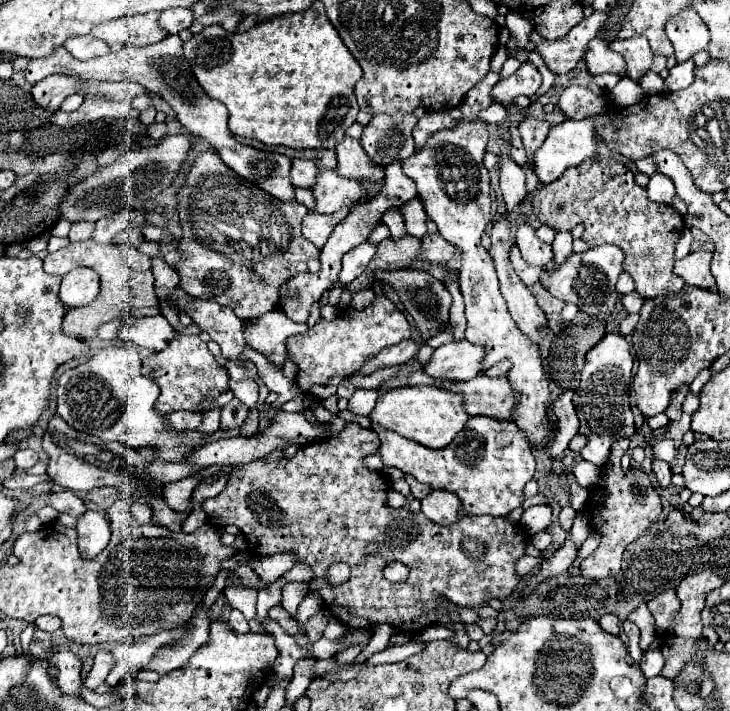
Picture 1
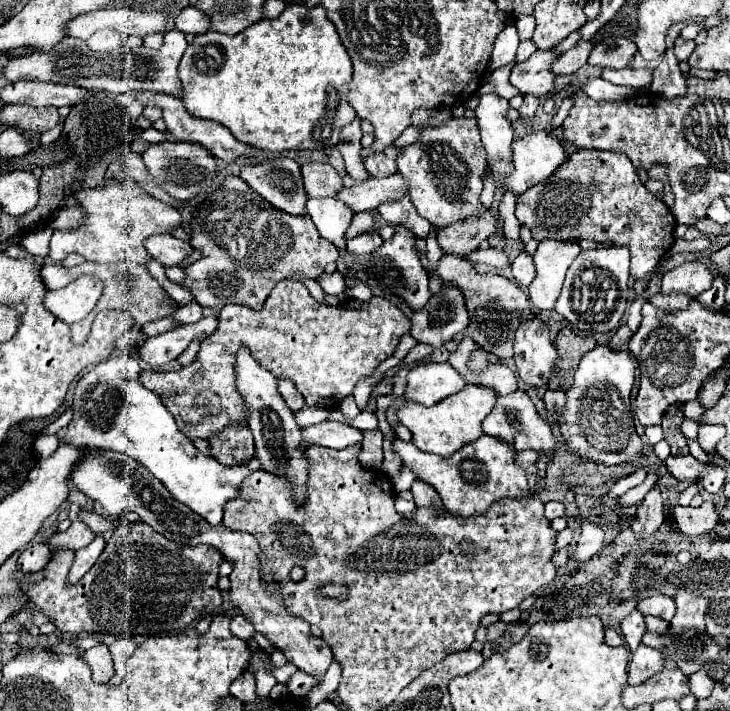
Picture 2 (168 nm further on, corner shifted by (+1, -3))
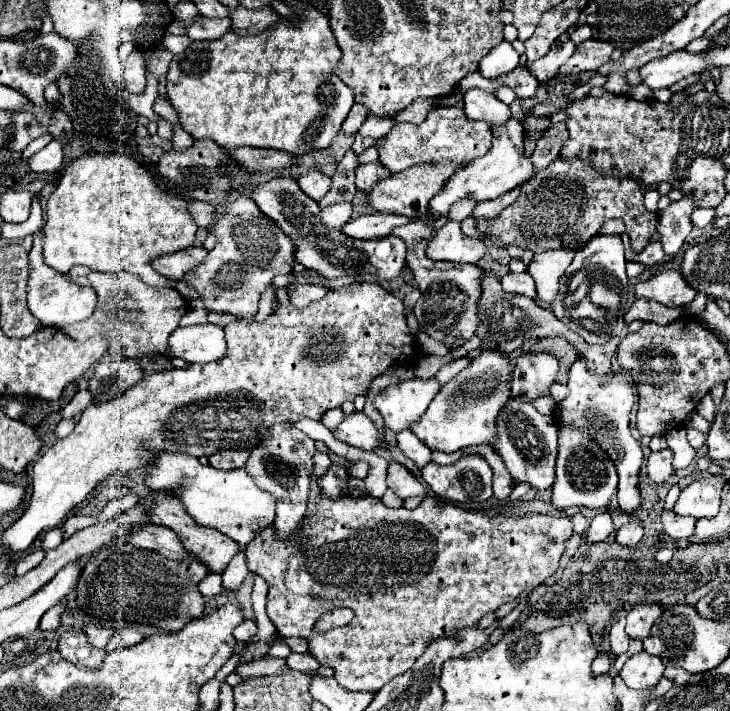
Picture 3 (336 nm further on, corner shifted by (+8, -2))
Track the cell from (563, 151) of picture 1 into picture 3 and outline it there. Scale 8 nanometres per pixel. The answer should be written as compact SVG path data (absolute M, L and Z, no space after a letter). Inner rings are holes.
M510 117L504 125L496 125L492 133L494 133L492 149L484 157L474 159L456 175L452 175L448 179L448 185L444 185L444 189L436 197L432 197L428 205L434 213L448 213L450 207L464 197L472 197L474 201L496 199L508 193L510 189L514 189L516 185L526 183L532 177L532 161L524 155L524 137L522 137L522 127L518 125L518 119Z

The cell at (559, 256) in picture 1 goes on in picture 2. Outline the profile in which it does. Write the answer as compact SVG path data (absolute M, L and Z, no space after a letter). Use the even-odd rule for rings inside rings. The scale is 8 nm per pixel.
M543 240L535 252L537 276L529 286L529 300L539 310L555 308L571 262L581 252L577 242Z

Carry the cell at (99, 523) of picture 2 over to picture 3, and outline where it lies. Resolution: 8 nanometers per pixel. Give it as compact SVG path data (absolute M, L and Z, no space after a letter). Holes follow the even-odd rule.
M146 525L140 527L140 531L128 535L128 541L134 547L140 549L154 549L156 553L160 553L162 557L166 555L168 559L188 559L188 557L196 557L194 553L188 553L180 541L176 541L176 533L172 533L170 529L164 529L162 525Z

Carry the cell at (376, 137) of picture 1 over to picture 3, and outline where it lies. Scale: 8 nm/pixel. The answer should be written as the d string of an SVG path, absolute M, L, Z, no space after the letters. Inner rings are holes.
M378 161L376 163L368 163L368 165L360 165L356 169L356 187L362 193L362 197L368 197L368 193L374 189L374 185L380 179L386 179L390 175L392 173L388 169L384 169L384 165L380 165Z

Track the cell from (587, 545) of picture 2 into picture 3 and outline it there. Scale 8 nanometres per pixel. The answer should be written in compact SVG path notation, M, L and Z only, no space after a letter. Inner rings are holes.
M600 513L594 517L594 521L590 523L590 529L586 533L586 541L588 543L596 543L596 541L606 541L610 537L610 533L614 531L612 519L608 513Z

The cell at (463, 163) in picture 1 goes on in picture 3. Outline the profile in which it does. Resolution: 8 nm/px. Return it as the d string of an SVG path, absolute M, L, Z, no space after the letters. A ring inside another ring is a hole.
M434 107L420 125L398 123L392 131L376 141L378 161L386 169L408 169L422 161L472 161L488 153L492 145L490 125L484 121L468 121L460 107Z

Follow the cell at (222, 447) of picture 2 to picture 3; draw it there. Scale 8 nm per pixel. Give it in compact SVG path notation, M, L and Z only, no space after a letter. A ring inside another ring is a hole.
M218 451L216 455L208 457L208 463L216 469L238 469L246 465L248 451Z

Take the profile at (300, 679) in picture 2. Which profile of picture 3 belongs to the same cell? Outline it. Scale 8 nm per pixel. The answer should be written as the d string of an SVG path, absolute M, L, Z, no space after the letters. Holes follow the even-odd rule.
M264 655L260 659L254 659L248 663L238 663L234 673L238 673L240 677L262 677L262 675L278 675L284 669L286 669L284 659Z

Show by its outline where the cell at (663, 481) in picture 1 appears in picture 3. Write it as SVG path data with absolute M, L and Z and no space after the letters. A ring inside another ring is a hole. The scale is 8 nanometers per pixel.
M636 519L636 521L624 525L624 527L620 527L620 529L616 531L616 541L618 541L620 545L624 545L624 547L636 547L636 545L640 543L642 535L644 535L642 523Z

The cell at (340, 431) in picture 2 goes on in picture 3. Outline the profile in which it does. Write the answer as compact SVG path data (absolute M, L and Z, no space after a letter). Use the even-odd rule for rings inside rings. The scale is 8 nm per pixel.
M354 411L350 417L346 417L340 423L334 437L346 445L366 449L366 451L374 451L382 445L380 431L376 429L374 421L368 419L364 413L358 413L358 411Z

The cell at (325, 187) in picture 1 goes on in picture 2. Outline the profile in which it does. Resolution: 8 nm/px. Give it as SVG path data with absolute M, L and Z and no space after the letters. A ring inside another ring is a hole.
M393 174L381 180L369 178L355 186L341 186L335 198L347 204L351 212L363 212L363 210L375 210L385 200L397 200L407 190L409 188L403 182L403 178L399 174Z

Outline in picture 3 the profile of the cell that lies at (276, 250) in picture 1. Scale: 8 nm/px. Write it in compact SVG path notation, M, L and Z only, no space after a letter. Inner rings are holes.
M238 197L234 203L230 203L228 209L230 211L224 213L224 215L218 215L216 225L212 225L216 239L218 239L216 247L206 255L202 265L198 265L192 273L188 273L188 277L184 281L190 283L194 289L198 289L204 305L210 311L230 313L234 317L252 317L258 311L260 295L266 291L266 287L272 283L272 279L276 275L286 275L286 273L292 271L292 267L294 267L294 247L292 247L292 241L288 237L284 237L280 227L274 221L270 221L256 207L256 203L252 199Z

